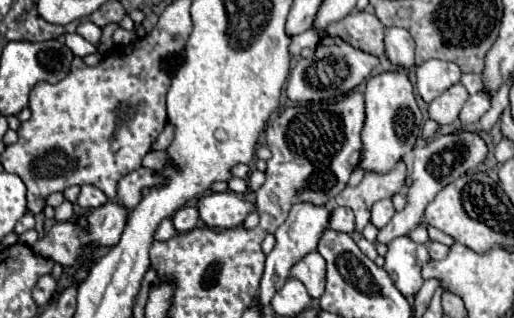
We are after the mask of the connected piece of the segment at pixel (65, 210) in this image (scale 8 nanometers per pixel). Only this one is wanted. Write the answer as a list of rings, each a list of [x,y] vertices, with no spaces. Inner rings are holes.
[[[63,202],[61,206],[55,208],[55,220],[57,222],[67,222],[71,218],[73,218],[73,206],[71,206],[71,202]]]

